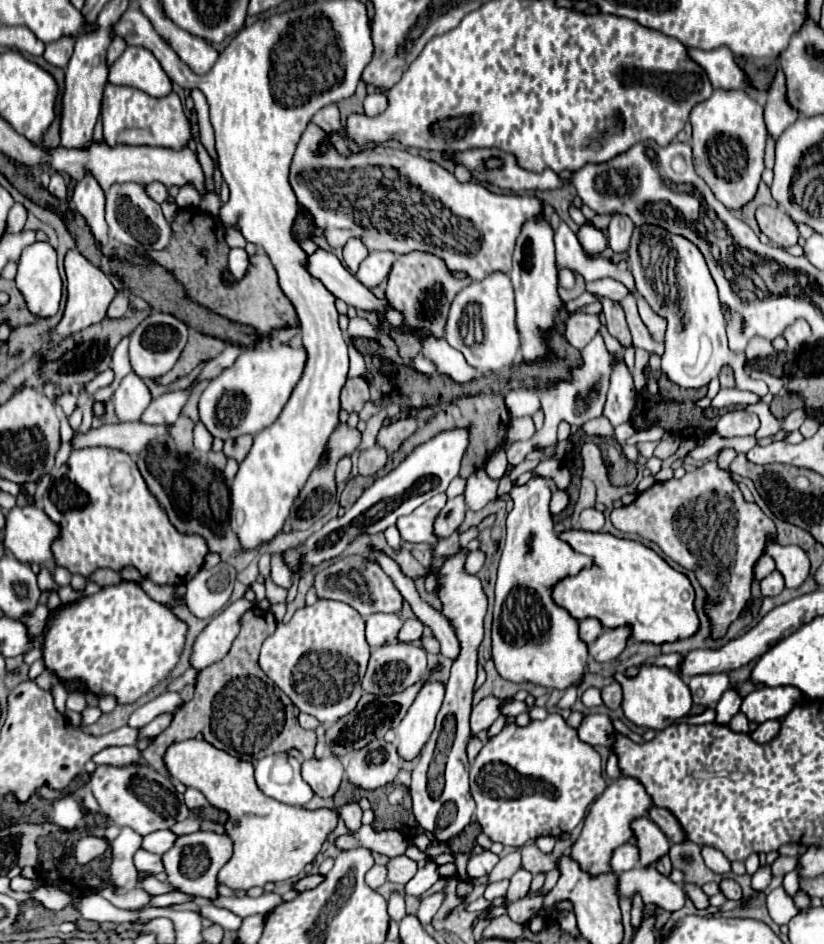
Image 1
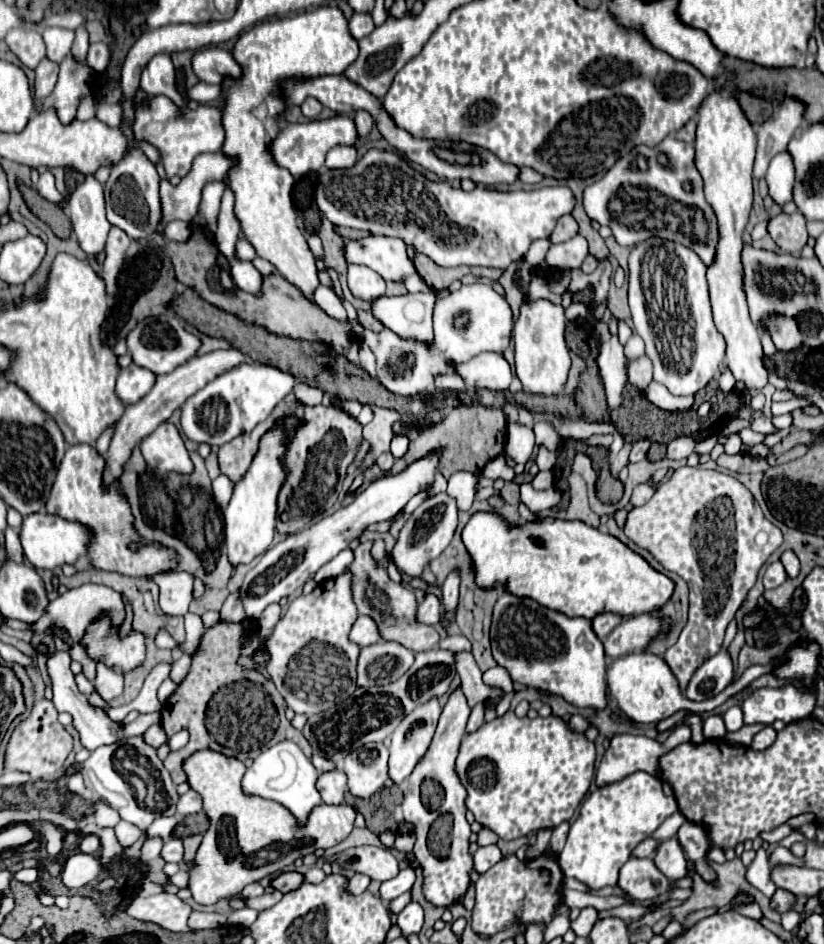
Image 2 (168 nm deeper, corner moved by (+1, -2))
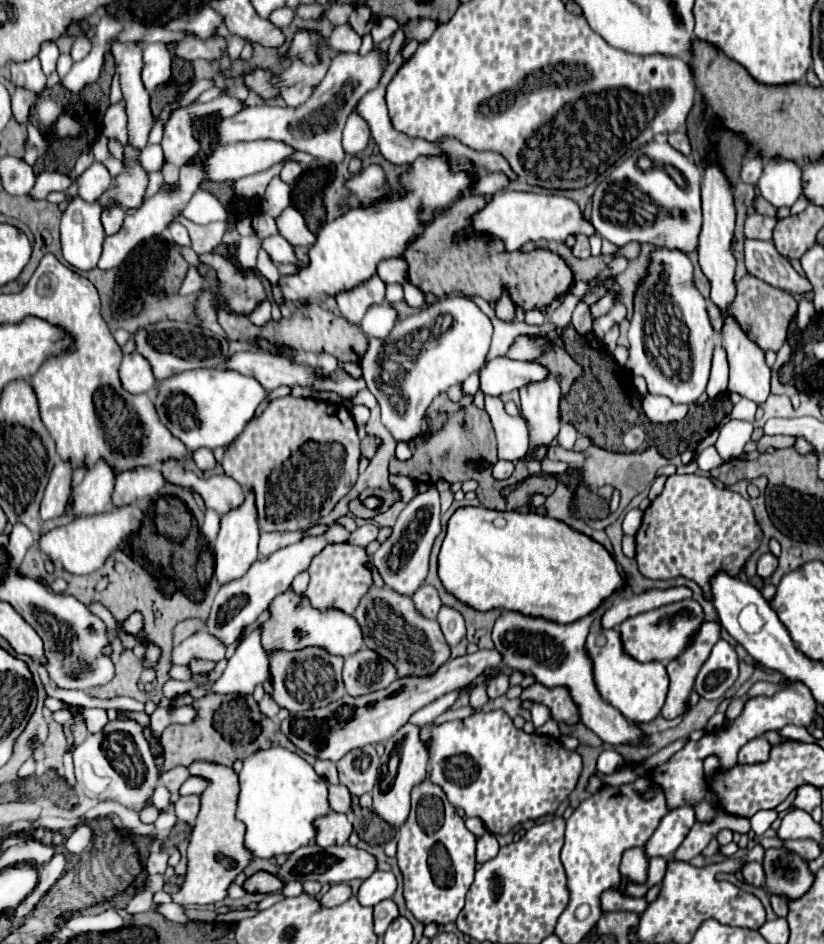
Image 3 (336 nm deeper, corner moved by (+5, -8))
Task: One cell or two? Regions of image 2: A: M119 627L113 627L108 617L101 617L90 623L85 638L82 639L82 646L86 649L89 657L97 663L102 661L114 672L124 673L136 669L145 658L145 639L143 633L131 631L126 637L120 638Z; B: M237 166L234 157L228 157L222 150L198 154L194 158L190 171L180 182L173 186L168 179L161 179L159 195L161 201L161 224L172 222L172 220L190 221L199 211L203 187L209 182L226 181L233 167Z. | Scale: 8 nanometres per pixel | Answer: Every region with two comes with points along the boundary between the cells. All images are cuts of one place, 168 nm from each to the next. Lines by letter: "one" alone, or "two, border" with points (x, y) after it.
A: one
B: one

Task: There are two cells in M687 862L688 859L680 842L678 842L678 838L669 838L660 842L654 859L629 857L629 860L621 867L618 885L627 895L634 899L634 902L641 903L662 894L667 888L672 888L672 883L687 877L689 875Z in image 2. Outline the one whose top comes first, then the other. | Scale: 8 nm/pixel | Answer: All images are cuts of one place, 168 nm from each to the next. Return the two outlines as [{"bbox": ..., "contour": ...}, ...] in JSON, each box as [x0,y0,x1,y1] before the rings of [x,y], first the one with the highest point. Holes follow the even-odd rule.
[{"bbox":[654,837,689,883],"contour":[[[677,837],[660,842],[654,862],[657,869],[661,870],[661,873],[665,874],[665,877],[672,883],[689,875],[687,871],[688,859]]]},{"bbox":[618,856,672,903],"contour":[[[633,856],[621,867],[618,885],[636,903],[653,899],[672,888],[672,882],[657,869],[654,859]]]}]

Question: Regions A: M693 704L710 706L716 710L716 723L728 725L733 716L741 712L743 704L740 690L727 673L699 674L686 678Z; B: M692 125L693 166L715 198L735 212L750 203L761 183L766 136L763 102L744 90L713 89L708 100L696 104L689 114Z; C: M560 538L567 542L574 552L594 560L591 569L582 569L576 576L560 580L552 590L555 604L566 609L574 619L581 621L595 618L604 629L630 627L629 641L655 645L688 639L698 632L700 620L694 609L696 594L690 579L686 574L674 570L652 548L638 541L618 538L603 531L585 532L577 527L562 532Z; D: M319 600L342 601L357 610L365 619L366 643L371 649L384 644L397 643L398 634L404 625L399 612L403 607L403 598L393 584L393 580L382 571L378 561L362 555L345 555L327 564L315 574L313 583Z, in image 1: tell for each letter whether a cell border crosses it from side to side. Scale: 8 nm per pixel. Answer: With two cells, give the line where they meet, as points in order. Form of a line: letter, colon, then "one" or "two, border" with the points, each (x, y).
A: two, border (733, 683), (721, 695), (715, 707)
B: one
C: one
D: two, border (398, 613), (374, 612), (364, 618)

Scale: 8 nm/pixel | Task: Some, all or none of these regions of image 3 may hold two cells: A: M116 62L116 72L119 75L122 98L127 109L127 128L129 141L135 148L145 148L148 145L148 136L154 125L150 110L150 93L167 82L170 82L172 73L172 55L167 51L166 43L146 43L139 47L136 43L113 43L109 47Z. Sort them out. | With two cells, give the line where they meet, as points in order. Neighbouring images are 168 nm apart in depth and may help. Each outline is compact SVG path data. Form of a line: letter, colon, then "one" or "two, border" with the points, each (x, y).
A: two, border (142, 47), (140, 80), (149, 93)

